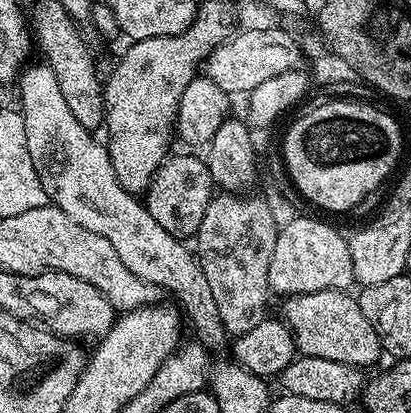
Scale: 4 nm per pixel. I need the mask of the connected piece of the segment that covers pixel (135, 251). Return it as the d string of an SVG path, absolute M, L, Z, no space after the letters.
M26 65L16 79L16 86L21 93L19 109L27 128L27 152L31 152L35 176L39 176L39 184L43 184L49 202L67 212L79 228L104 236L115 247L119 260L123 260L139 280L150 282L162 291L170 290L178 298L176 301L188 325L189 322L193 325L196 341L216 352L227 339L227 331L219 316L219 304L215 304L215 296L211 296L207 276L203 276L194 251L161 227L138 195L129 194L127 188L119 184L115 168L111 168L108 149L93 139L94 131L75 120L49 65Z

